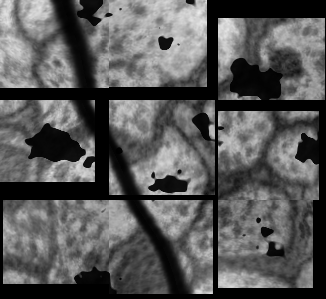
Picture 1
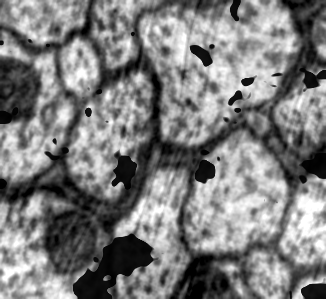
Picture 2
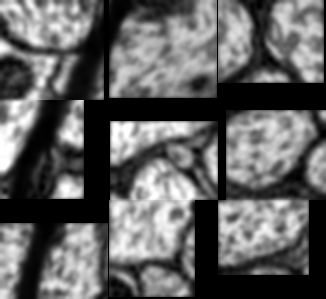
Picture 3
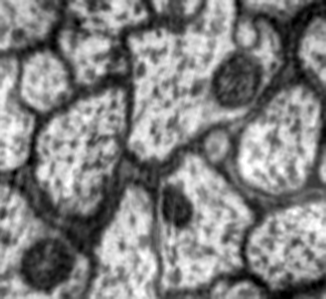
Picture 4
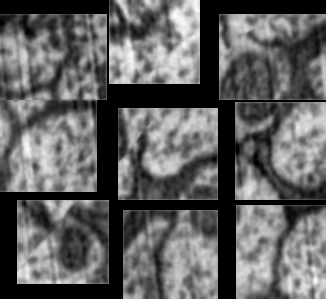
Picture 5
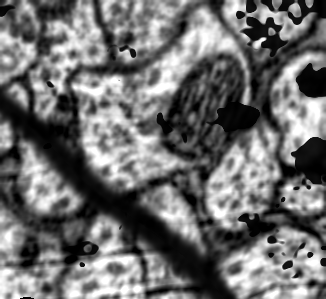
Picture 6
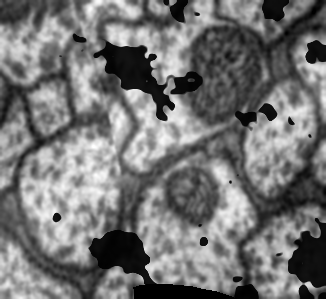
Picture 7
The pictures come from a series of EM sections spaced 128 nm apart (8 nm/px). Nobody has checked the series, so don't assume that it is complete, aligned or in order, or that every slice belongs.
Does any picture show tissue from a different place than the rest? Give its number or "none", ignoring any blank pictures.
none

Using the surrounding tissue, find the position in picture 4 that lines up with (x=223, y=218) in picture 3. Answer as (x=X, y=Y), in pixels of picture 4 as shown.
(x=283, y=234)

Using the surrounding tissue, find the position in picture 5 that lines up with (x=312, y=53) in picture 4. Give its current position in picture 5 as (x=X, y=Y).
(x=316, y=56)

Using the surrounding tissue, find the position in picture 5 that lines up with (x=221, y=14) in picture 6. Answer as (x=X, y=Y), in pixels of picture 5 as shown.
(x=225, y=39)

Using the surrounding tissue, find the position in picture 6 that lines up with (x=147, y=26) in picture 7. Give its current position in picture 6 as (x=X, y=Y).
(x=110, y=92)

